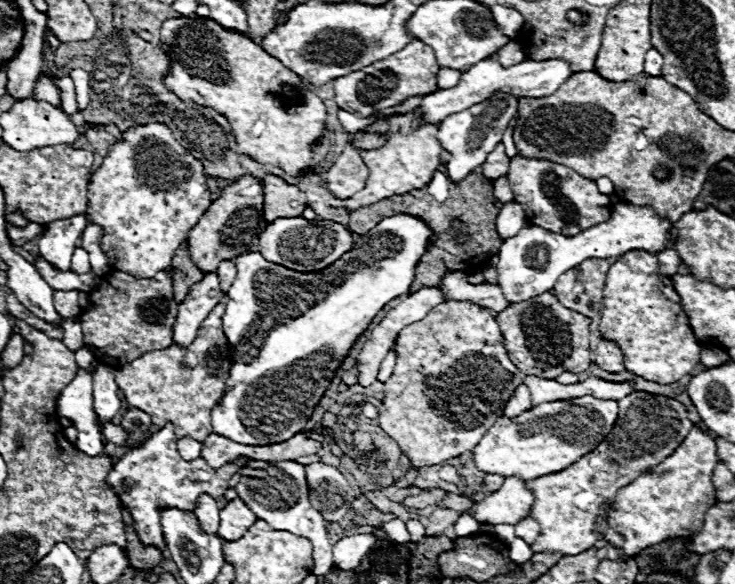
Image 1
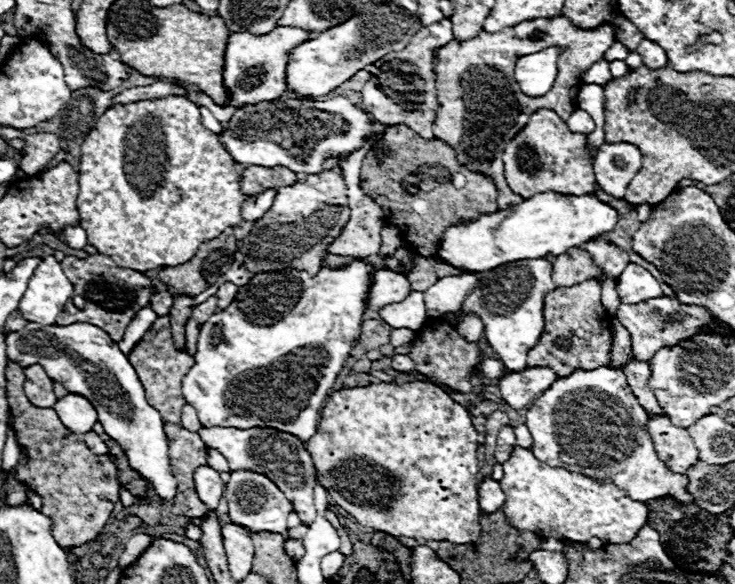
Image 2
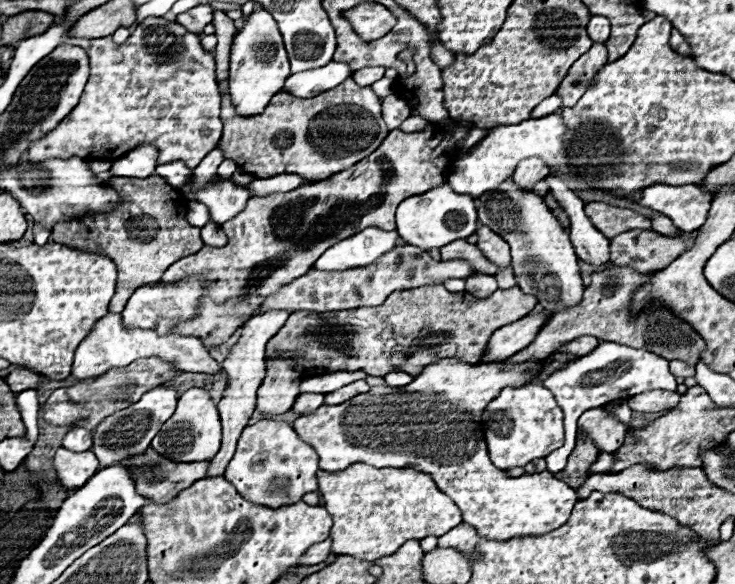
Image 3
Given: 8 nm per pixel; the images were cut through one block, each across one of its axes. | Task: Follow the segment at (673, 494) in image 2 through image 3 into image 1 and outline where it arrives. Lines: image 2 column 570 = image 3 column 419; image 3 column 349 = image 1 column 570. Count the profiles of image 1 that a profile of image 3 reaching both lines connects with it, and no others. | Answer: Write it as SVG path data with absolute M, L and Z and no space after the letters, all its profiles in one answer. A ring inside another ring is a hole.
M592 396L576 400L556 400L538 404L516 418L500 416L482 440L472 448L472 460L478 470L500 476L520 476L522 480L560 472L592 452L614 428L618 418L616 400Z

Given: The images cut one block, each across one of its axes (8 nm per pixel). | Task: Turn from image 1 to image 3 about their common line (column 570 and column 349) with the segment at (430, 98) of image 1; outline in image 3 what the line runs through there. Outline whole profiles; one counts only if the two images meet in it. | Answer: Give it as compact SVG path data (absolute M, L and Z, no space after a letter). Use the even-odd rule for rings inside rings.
M330 62L320 68L290 74L286 78L284 92L290 92L298 98L312 98L312 96L318 96L320 92L326 92L328 88L334 88L336 84L344 82L350 74L352 74L352 70L348 70L346 64Z

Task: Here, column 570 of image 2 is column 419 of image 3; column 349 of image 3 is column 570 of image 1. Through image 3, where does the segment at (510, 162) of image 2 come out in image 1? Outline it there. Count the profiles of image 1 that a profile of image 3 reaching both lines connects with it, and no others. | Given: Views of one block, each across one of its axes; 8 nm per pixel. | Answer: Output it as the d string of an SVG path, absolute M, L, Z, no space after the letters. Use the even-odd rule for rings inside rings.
M514 156L508 172L514 200L524 206L526 220L530 224L542 226L548 232L558 232L564 236L574 236L586 228L610 220L612 202L606 194L600 194L596 182L582 178L568 166L548 162L548 160L530 160Z

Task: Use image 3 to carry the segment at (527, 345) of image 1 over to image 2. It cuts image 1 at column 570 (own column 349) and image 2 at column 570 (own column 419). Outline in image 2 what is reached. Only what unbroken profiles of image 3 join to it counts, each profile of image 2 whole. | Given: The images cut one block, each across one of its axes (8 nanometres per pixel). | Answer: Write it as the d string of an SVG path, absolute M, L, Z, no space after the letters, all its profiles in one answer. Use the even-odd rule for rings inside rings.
M586 280L582 284L570 286L570 288L556 288L554 292L548 292L544 298L544 330L534 348L528 352L528 366L546 366L552 368L558 376L570 376L574 370L594 370L608 364L610 354L610 316L604 310L600 302L600 284L596 280Z

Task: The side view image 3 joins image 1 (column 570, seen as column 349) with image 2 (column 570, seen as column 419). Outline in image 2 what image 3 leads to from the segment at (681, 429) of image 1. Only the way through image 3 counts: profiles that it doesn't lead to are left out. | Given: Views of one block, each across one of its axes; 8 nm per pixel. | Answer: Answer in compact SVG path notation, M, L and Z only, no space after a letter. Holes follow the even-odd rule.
M520 446L514 448L504 464L500 488L506 494L502 512L510 520L510 526L534 532L540 538L588 542L596 536L608 544L624 544L646 524L650 512L646 504L630 500L618 486L592 480L578 472L568 472L566 468L552 468L534 458L528 448Z

